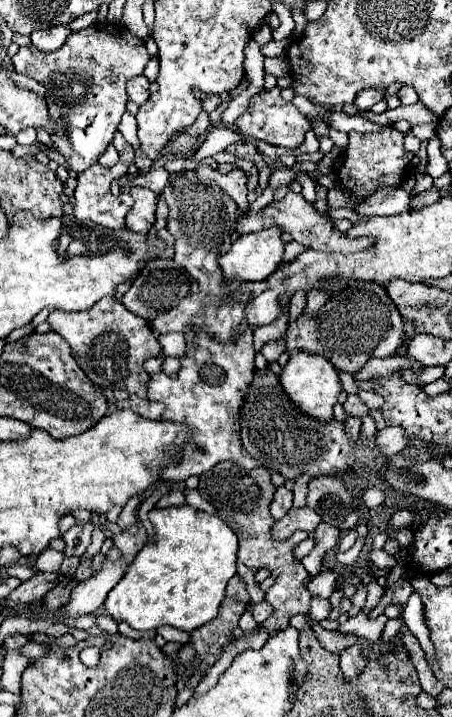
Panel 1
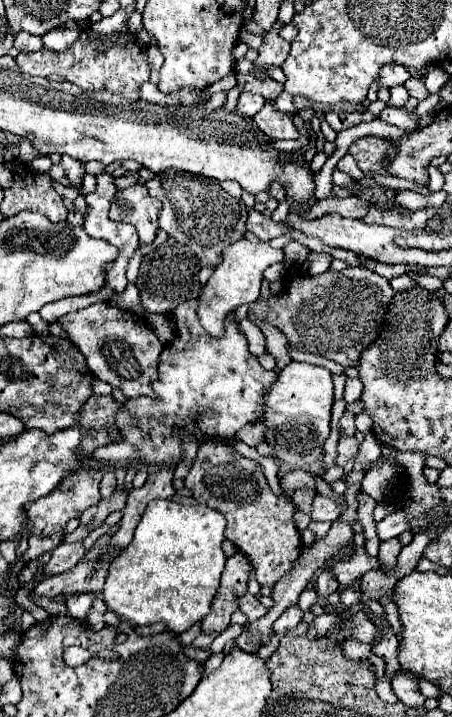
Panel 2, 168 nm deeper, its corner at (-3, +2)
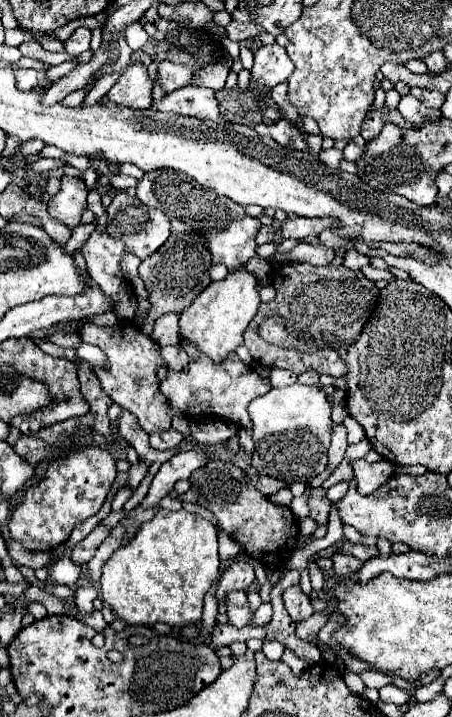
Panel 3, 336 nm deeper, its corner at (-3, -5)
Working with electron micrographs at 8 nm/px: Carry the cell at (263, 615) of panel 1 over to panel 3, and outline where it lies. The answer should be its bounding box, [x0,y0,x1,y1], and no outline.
[226,591,254,627]

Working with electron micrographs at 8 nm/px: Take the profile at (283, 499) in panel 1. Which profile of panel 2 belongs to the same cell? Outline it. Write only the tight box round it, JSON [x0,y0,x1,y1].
[292,488,316,514]

